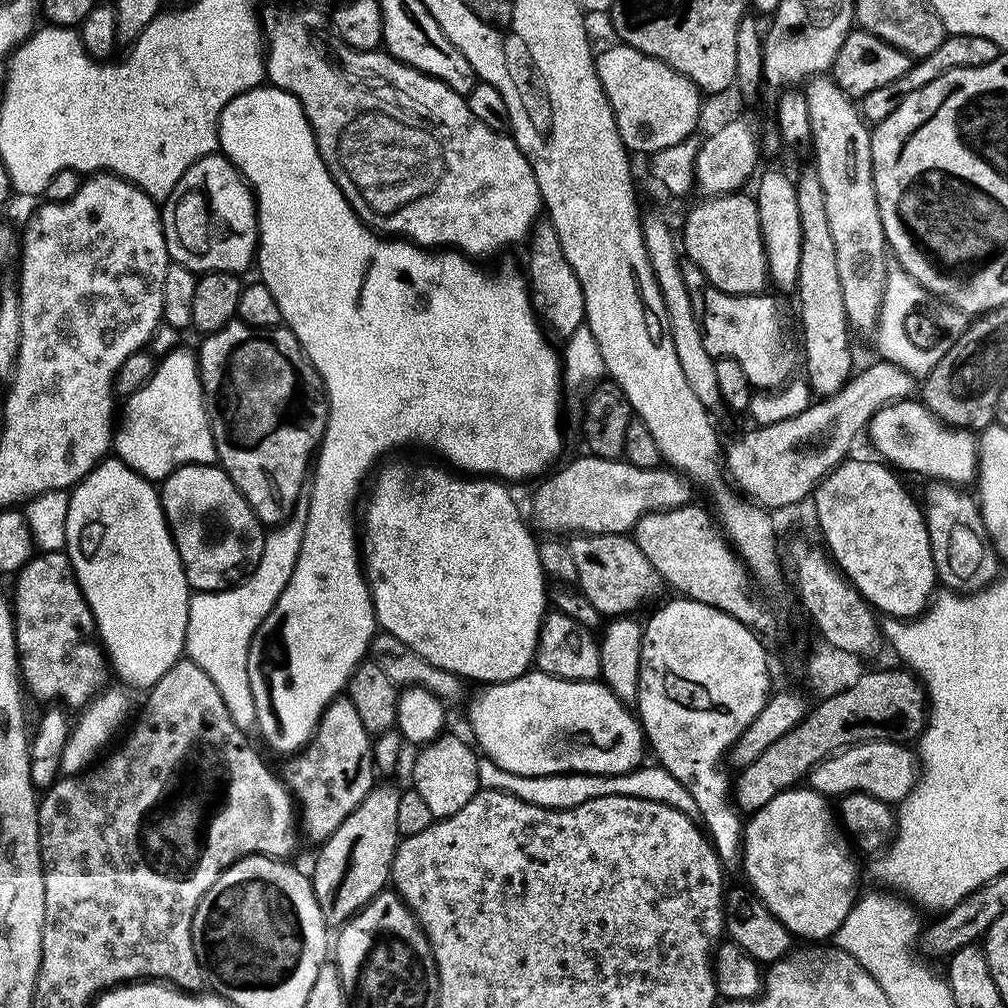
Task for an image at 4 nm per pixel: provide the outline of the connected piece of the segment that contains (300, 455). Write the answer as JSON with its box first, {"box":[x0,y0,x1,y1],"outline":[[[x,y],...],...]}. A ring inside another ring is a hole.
{"box":[198,318,328,525],"outline":[[[237,318],[222,326],[222,330],[207,333],[201,340],[204,341],[198,347],[200,381],[204,387],[204,405],[208,407],[219,467],[232,479],[234,486],[238,486],[261,525],[283,524],[296,506],[314,453],[324,438],[324,427],[328,424],[324,381],[304,355],[304,347],[296,335],[286,326],[251,328]]]}

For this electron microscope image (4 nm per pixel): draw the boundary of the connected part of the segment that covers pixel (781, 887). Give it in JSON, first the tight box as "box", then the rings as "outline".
{"box":[742,786,858,942],"outline":[[[806,786],[788,789],[749,817],[742,841],[742,872],[745,872],[755,895],[792,935],[808,938],[810,942],[833,937],[858,896],[858,868],[850,852],[852,848],[829,804],[827,797]]]}

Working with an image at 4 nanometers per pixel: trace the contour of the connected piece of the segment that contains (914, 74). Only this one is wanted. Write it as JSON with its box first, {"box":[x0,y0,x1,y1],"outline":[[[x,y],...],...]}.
{"box":[859,34,1002,122],"outline":[[[948,34],[938,50],[933,50],[927,56],[913,62],[910,70],[906,70],[906,74],[902,74],[902,78],[894,78],[894,82],[889,82],[878,90],[870,90],[870,94],[859,97],[860,115],[868,122],[884,120],[890,114],[894,114],[894,110],[898,110],[898,106],[902,102],[902,98],[906,98],[906,94],[914,94],[914,90],[922,90],[922,86],[926,86],[926,82],[934,82],[934,78],[955,68],[986,66],[986,62],[994,62],[994,58],[998,58],[1001,51],[1002,49],[998,45],[990,42],[990,38],[978,38],[978,34],[958,34],[957,36]]]}

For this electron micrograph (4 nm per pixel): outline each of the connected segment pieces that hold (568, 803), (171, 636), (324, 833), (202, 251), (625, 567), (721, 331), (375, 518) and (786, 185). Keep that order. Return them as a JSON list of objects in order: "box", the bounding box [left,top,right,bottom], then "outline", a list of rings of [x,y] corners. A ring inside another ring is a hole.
[{"box":[478,758,699,818],"outline":[[[484,758],[479,761],[478,778],[480,787],[493,792],[508,792],[525,800],[528,804],[542,806],[543,808],[573,808],[582,806],[582,802],[590,802],[590,798],[603,796],[629,796],[630,798],[646,798],[654,802],[663,802],[666,806],[674,806],[674,810],[682,810],[682,814],[696,818],[699,817],[698,802],[690,795],[690,790],[674,778],[664,768],[641,766],[633,772],[618,774],[617,776],[587,776],[581,772],[565,772],[563,776],[519,776],[502,770],[492,760]]]},{"box":[66,458,190,690],"outline":[[[119,458],[96,465],[71,489],[66,514],[66,542],[78,586],[86,598],[96,623],[96,634],[111,671],[128,684],[147,690],[185,655],[184,639],[188,621],[190,589],[188,579],[172,541],[172,532],[160,505],[157,485],[147,480]]]},{"box":[282,698,374,842],"outline":[[[337,698],[324,712],[312,739],[300,749],[293,764],[282,771],[292,799],[298,805],[298,824],[310,839],[323,842],[346,822],[346,818],[366,798],[374,777],[374,740],[362,726],[354,702]],[[297,759],[297,760],[296,760]]]},{"box":[162,154,258,274],"outline":[[[213,154],[194,162],[186,174],[174,186],[172,193],[162,204],[162,219],[164,221],[164,237],[168,247],[169,257],[175,263],[186,266],[191,272],[203,274],[206,272],[243,273],[243,268],[252,268],[258,243],[256,230],[256,197],[240,171],[228,161],[223,154]]]},{"box":[567,534,662,618],"outline":[[[576,534],[567,541],[570,558],[574,558],[575,583],[601,617],[615,618],[636,614],[643,604],[648,604],[662,589],[658,570],[650,566],[646,554],[628,534]]]},{"box":[682,259,792,390],"outline":[[[685,259],[682,263],[682,279],[686,282],[686,290],[690,292],[690,302],[694,302],[694,314],[698,318],[698,326],[702,330],[702,342],[706,345],[706,354],[713,358],[725,356],[734,358],[742,370],[746,370],[746,378],[756,390],[775,390],[788,383],[792,372],[792,352],[788,349],[788,340],[784,337],[784,320],[780,317],[780,308],[776,300],[769,294],[755,296],[731,296],[718,290],[708,281],[706,274],[694,266],[694,262]]]},{"box":[362,464,546,686],"outline":[[[388,464],[382,468],[375,473],[376,481],[374,476],[368,505],[365,508],[363,505],[362,508],[362,564],[372,589],[372,605],[376,611],[377,625],[383,631],[394,634],[394,638],[406,642],[406,646],[410,646],[410,650],[417,652],[426,662],[452,672],[465,681],[481,680],[479,683],[487,686],[505,684],[507,680],[523,676],[533,667],[538,634],[546,615],[546,577],[544,567],[540,564],[537,537],[532,537],[533,529],[526,523],[525,513],[524,516],[520,513],[515,498],[504,489],[507,487],[499,479],[465,478],[447,467],[439,468],[436,464],[428,464],[425,468],[411,468],[408,464]]]},{"box":[754,172,802,289],"outline":[[[764,172],[758,176],[760,185],[754,191],[754,199],[758,206],[760,229],[766,250],[768,275],[773,285],[780,288],[795,289],[798,274],[798,258],[802,258],[802,226],[798,226],[798,198],[793,177],[784,172]]]}]

